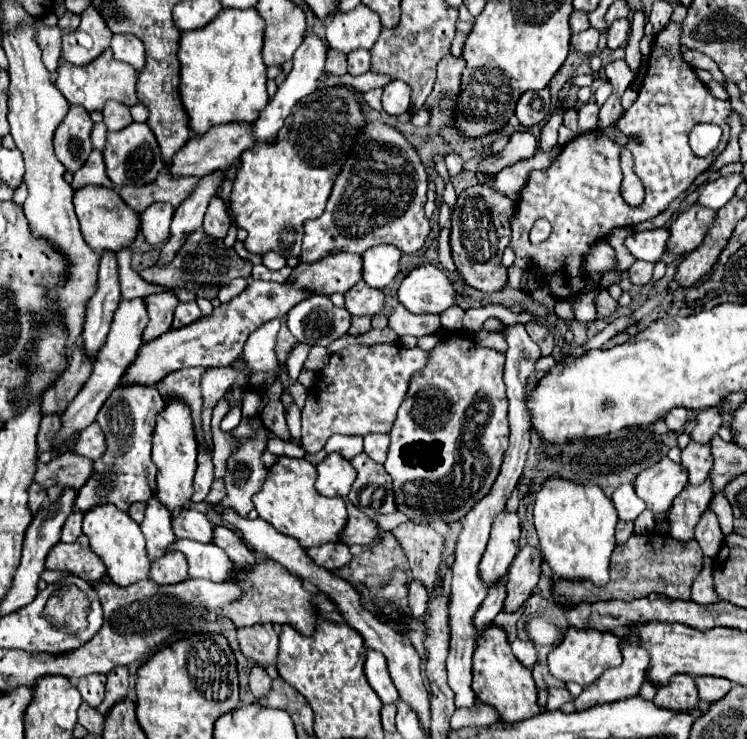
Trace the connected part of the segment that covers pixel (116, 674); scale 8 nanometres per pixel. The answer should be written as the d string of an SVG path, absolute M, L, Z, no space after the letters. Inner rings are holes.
M116 667L108 673L108 681L106 681L106 695L104 701L100 703L98 711L102 715L106 715L118 701L128 697L128 669L126 667Z

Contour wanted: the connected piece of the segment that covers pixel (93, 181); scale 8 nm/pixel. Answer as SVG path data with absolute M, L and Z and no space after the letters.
M94 149L88 157L88 161L84 163L84 169L74 173L72 179L72 189L78 191L86 185L100 185L100 187L112 187L112 181L108 181L106 169L104 169L104 159L102 153L98 149Z

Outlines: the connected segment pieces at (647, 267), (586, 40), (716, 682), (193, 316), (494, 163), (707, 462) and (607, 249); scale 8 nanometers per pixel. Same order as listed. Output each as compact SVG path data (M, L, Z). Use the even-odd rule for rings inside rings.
M634 261L628 269L628 279L634 285L646 285L652 279L652 269L654 263L646 263L646 261Z
M586 29L580 33L572 33L570 45L580 53L596 53L598 51L598 37L600 33L596 29Z
M696 677L696 687L698 687L698 697L700 701L716 703L720 701L728 691L730 691L730 681L720 679L720 677Z
M196 301L178 303L178 307L176 307L176 311L174 311L174 323L172 323L172 327L174 327L174 329L180 329L180 327L196 321L200 315L202 315L202 313L200 313Z
M516 131L508 145L498 153L498 155L490 155L490 157L484 157L478 167L480 169L486 169L488 173L496 173L496 171L502 171L504 167L520 161L520 159L528 159L532 157L532 153L536 153L538 149L538 141L532 133L528 131Z
M690 441L686 449L682 449L682 465L690 473L690 483L700 485L710 475L712 469L712 453L710 443L702 445L696 441Z
M608 241L604 245L598 245L598 243L592 245L590 253L588 253L588 259L582 261L582 271L590 269L590 273L592 271L606 273L612 267L614 267L614 249Z

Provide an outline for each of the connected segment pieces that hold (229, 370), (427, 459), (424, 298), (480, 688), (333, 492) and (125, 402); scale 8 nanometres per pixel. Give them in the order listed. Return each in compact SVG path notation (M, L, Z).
M224 367L220 371L216 369L208 369L208 373L202 375L202 397L204 397L204 409L202 409L202 437L204 437L204 445L212 447L212 431L210 431L210 417L212 417L212 409L214 405L224 397L226 389L230 385L244 385L246 381L246 373L244 369L234 369L234 367Z
M448 333L434 349L428 351L428 363L422 371L410 377L410 387L404 403L398 409L398 419L390 431L388 459L384 463L394 483L396 505L410 521L462 521L464 513L488 493L500 461L508 449L508 399L504 397L504 353L486 349L474 343L464 333Z
M420 265L398 285L398 301L410 313L442 313L454 305L452 281L436 265Z
M490 625L478 637L476 649L474 649L474 659L472 659L472 675L474 675L472 689L474 689L476 697L482 703L492 705L500 713L502 721L522 721L540 711L540 707L536 705L538 689L534 683L534 677L530 673L530 669L526 669L514 657L510 643L508 643L508 635L502 627Z
M330 453L318 467L318 479L316 489L324 497L346 497L354 479L356 469L338 453Z
M128 385L116 387L114 393L102 405L96 423L106 435L106 451L100 459L92 465L90 479L78 489L74 501L74 513L88 513L96 505L112 503L120 511L126 511L136 501L148 501L156 493L156 465L150 457L152 447L152 429L156 413L164 399L158 393L158 387L142 387L142 385Z

